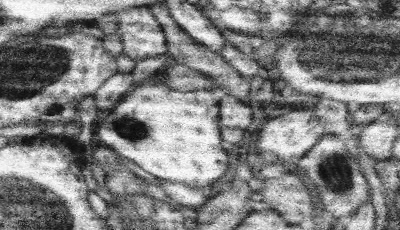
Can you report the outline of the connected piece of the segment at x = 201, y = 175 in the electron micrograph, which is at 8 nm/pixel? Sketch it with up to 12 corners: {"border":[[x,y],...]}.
{"border":[[150,78],[95,144],[158,180],[211,186],[232,157],[219,101]]}

